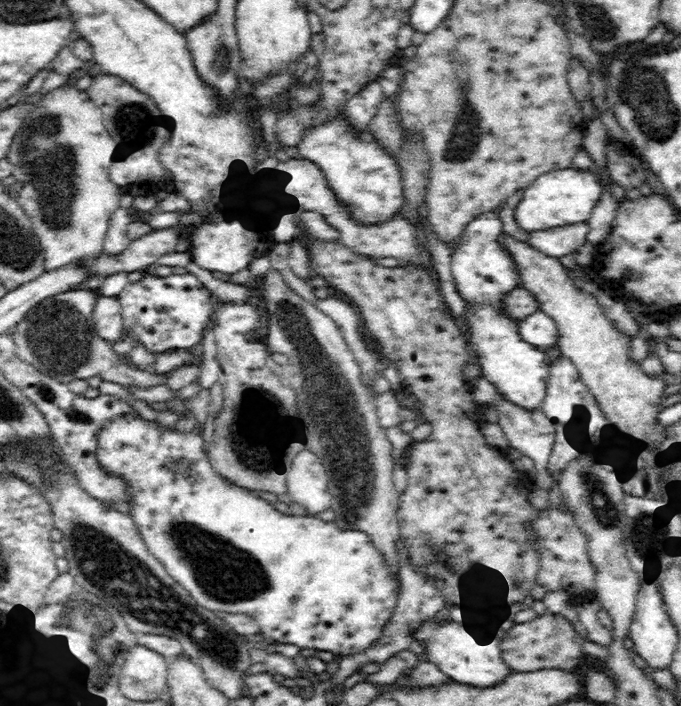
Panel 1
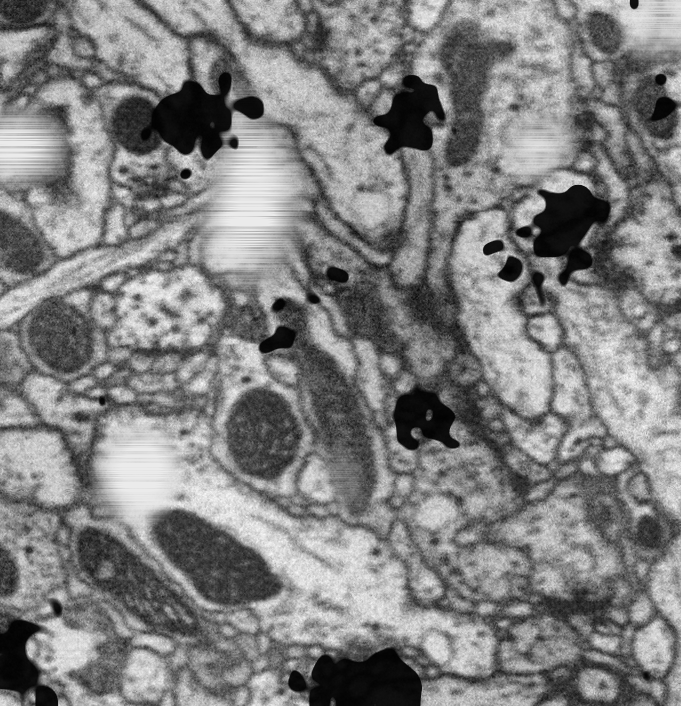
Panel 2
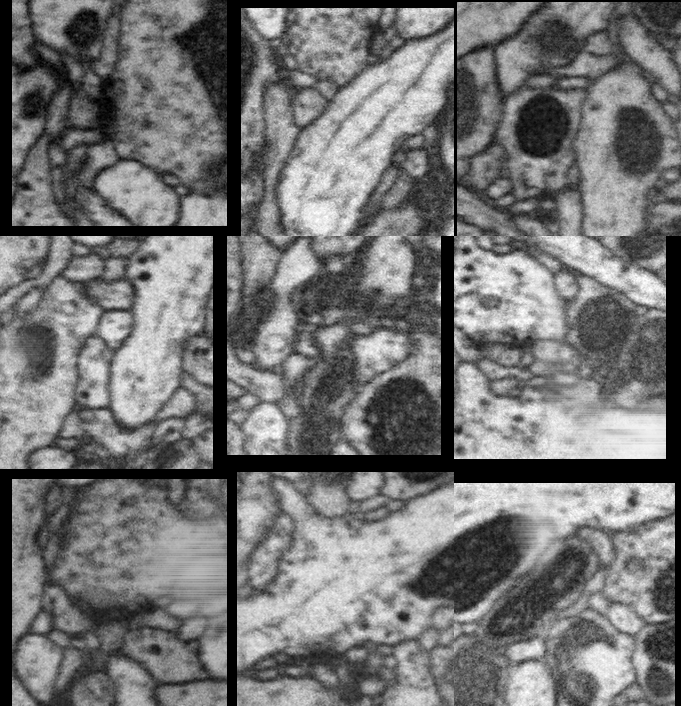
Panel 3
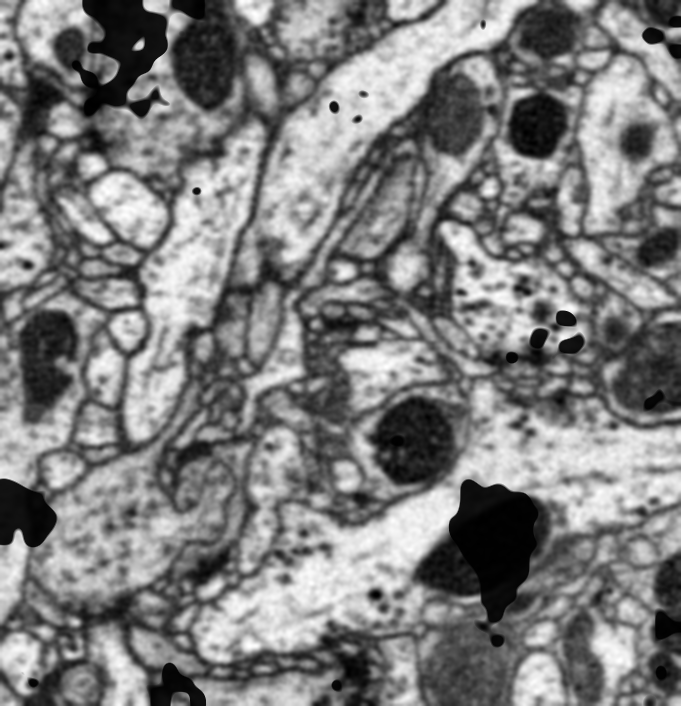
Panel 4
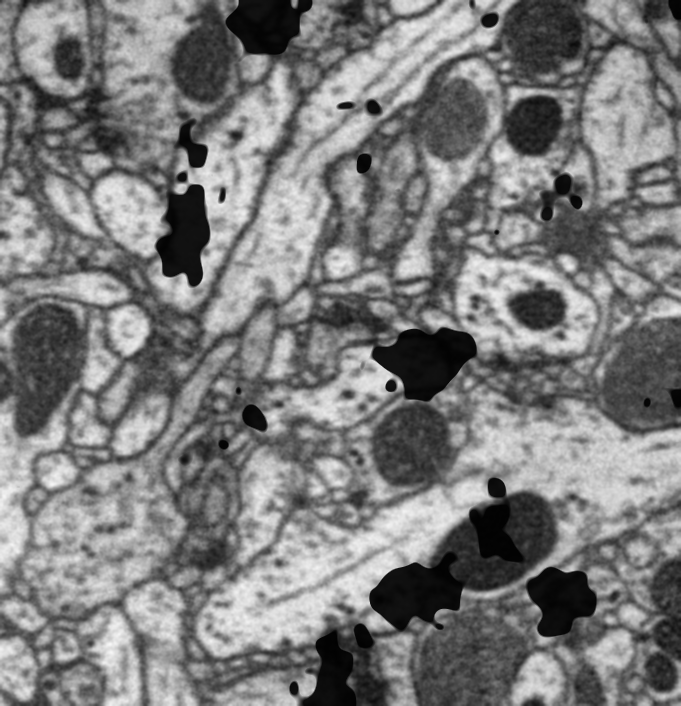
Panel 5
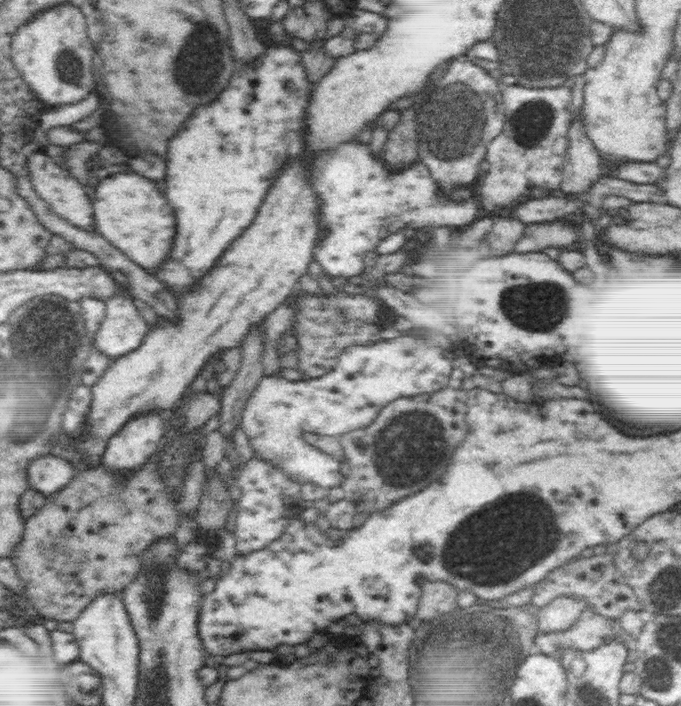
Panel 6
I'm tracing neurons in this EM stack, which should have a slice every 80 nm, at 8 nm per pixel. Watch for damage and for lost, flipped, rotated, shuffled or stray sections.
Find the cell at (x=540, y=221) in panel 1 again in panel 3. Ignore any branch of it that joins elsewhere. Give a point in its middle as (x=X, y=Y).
(x=132, y=189)

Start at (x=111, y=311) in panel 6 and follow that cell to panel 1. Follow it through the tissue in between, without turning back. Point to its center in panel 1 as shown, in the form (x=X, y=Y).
(x=538, y=329)

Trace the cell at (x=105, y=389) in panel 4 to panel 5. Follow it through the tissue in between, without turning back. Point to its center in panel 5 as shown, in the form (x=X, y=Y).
(x=101, y=364)

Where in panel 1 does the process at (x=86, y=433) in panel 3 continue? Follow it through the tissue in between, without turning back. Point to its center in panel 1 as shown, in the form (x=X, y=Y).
(x=530, y=431)

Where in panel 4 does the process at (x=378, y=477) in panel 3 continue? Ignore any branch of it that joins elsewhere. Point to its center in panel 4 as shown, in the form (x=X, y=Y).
(x=346, y=476)

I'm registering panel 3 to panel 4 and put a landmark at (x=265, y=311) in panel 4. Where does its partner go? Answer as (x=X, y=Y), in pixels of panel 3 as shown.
(x=252, y=294)

